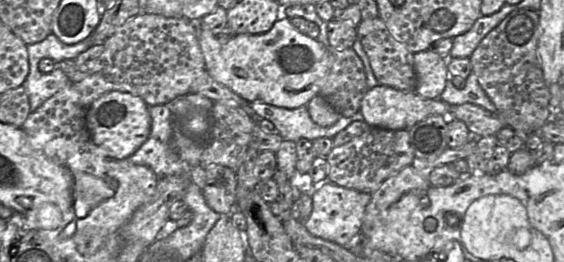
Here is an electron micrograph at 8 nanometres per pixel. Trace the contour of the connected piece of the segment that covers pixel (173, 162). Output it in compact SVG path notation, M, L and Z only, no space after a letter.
M166 104L149 106L151 130L142 146L127 158L135 165L149 167L157 179L184 174L191 168L172 148L173 117Z

